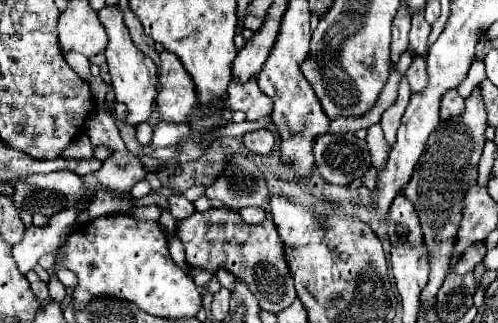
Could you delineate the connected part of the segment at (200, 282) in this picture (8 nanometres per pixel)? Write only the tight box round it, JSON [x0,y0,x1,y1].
[187,267,213,289]

